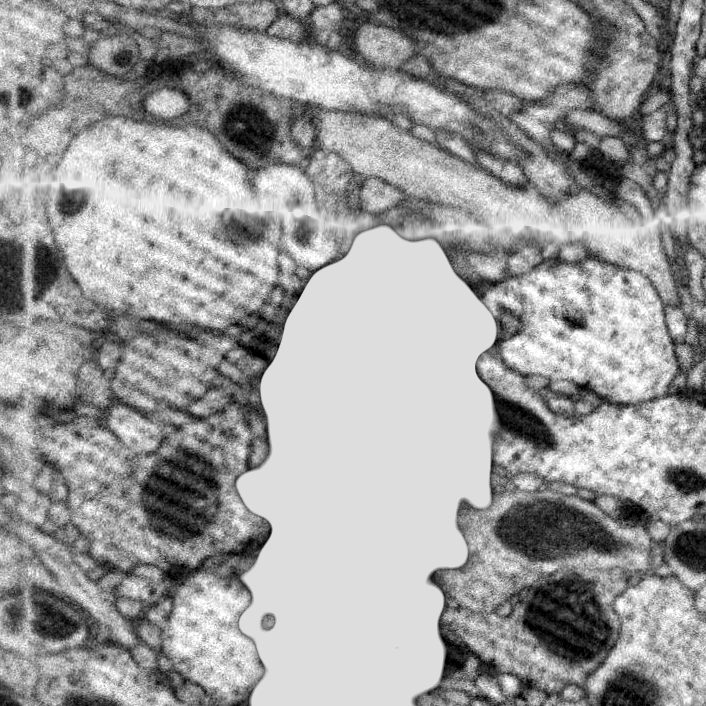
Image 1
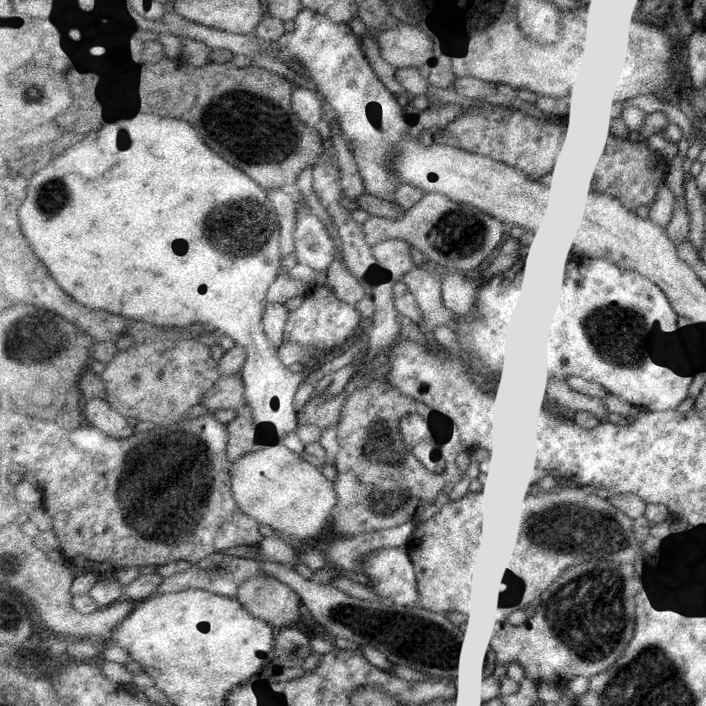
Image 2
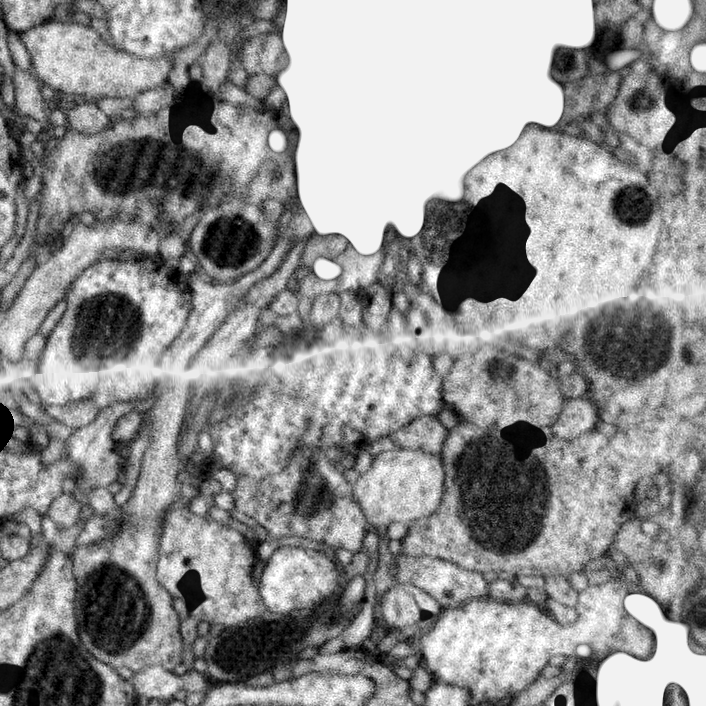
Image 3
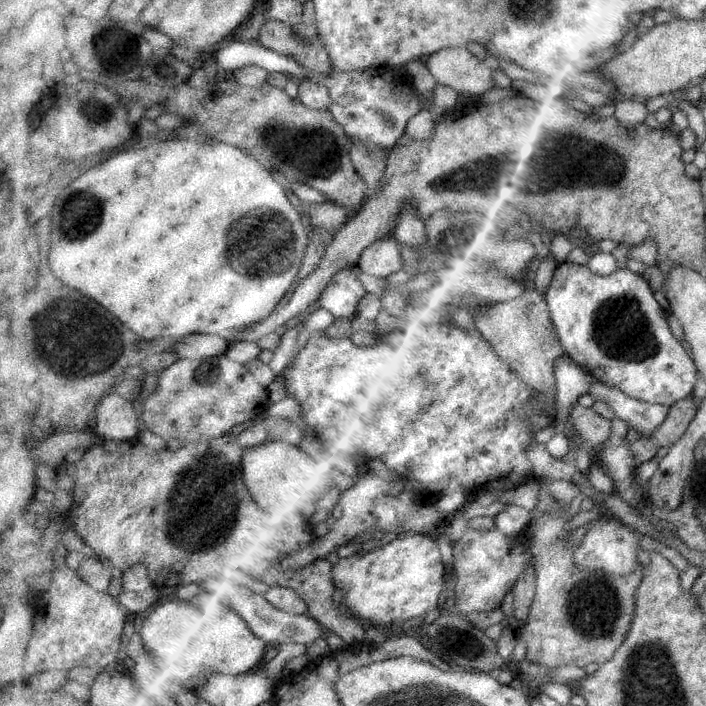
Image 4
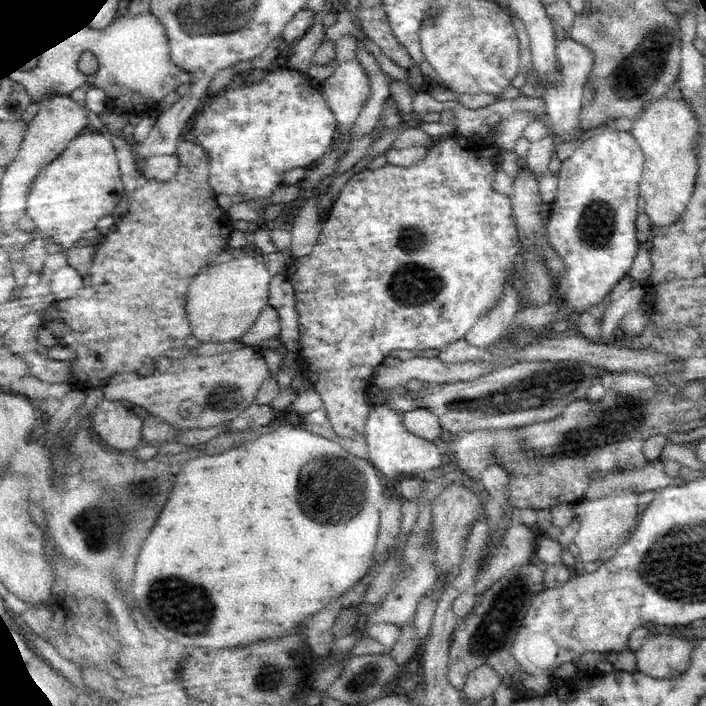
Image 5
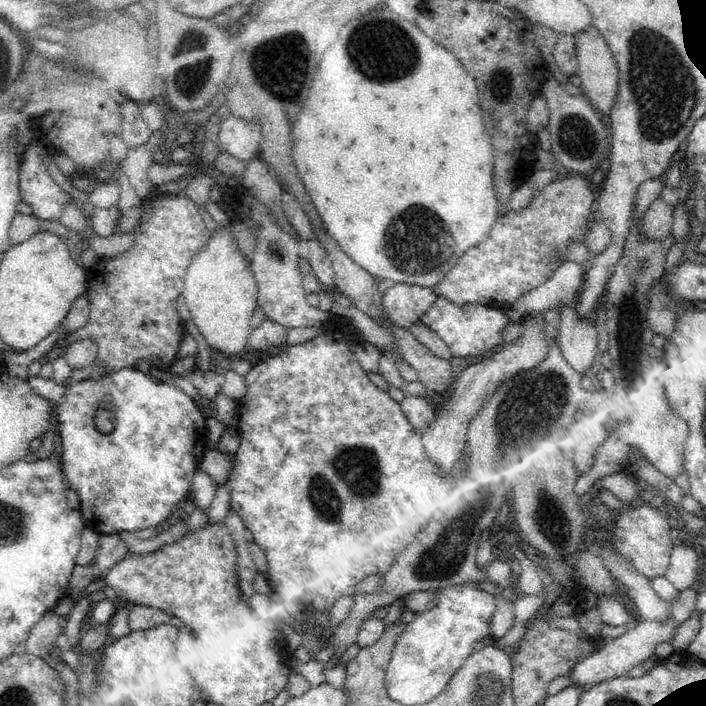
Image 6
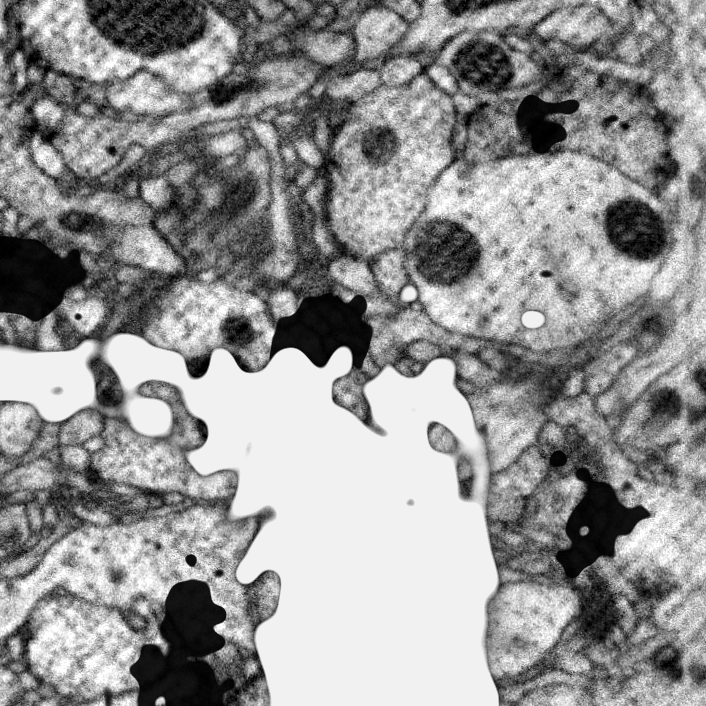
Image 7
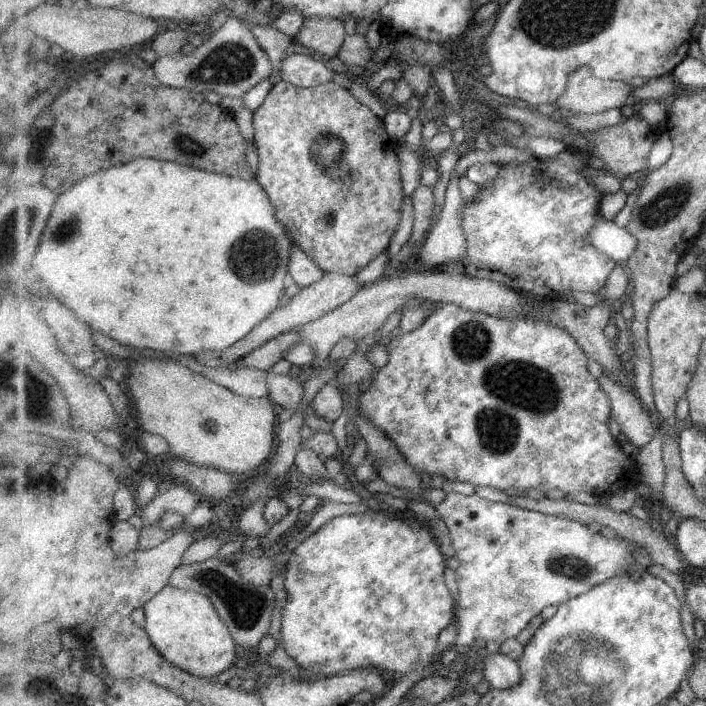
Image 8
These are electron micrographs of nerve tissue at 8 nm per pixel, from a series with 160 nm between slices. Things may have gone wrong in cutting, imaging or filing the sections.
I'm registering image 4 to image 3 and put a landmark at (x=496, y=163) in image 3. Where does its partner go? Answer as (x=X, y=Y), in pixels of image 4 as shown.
(x=214, y=169)

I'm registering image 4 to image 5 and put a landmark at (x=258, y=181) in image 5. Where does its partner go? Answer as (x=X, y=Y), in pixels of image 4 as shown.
(x=361, y=544)

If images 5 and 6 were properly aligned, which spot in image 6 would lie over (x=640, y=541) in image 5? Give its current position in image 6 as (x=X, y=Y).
(x=699, y=402)

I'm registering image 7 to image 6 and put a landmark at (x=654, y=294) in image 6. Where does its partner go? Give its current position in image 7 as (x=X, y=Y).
(x=317, y=42)

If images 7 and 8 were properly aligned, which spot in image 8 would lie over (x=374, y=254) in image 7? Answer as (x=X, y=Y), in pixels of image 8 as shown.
(x=331, y=254)

